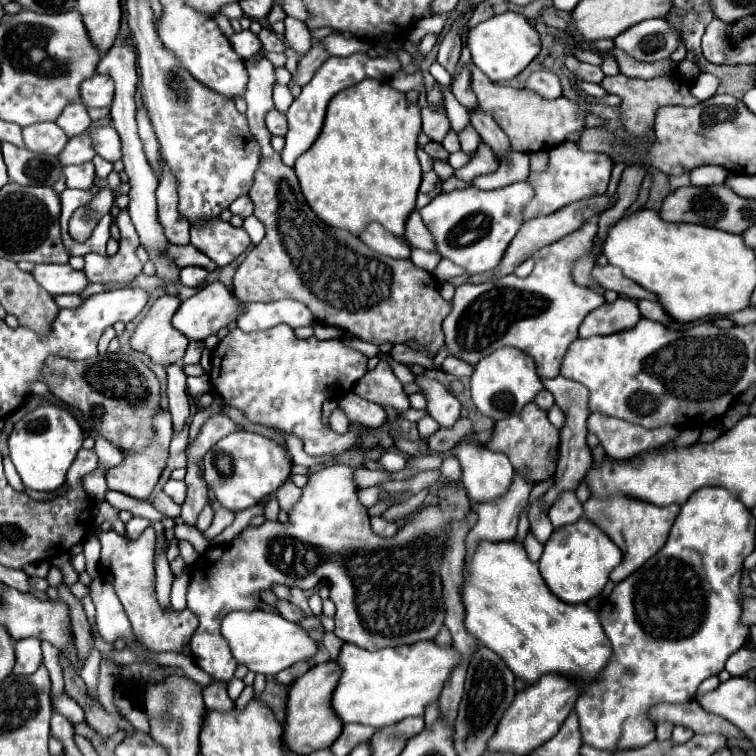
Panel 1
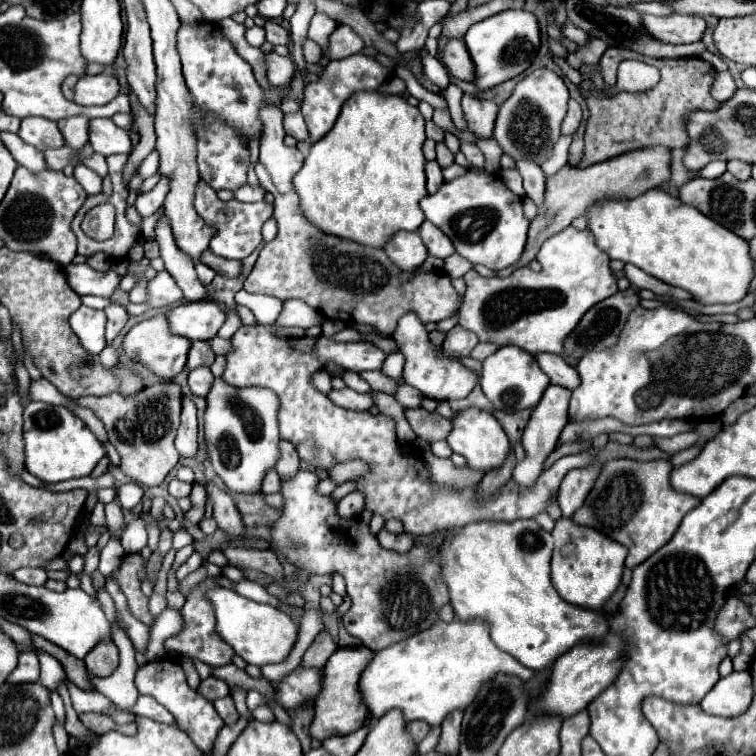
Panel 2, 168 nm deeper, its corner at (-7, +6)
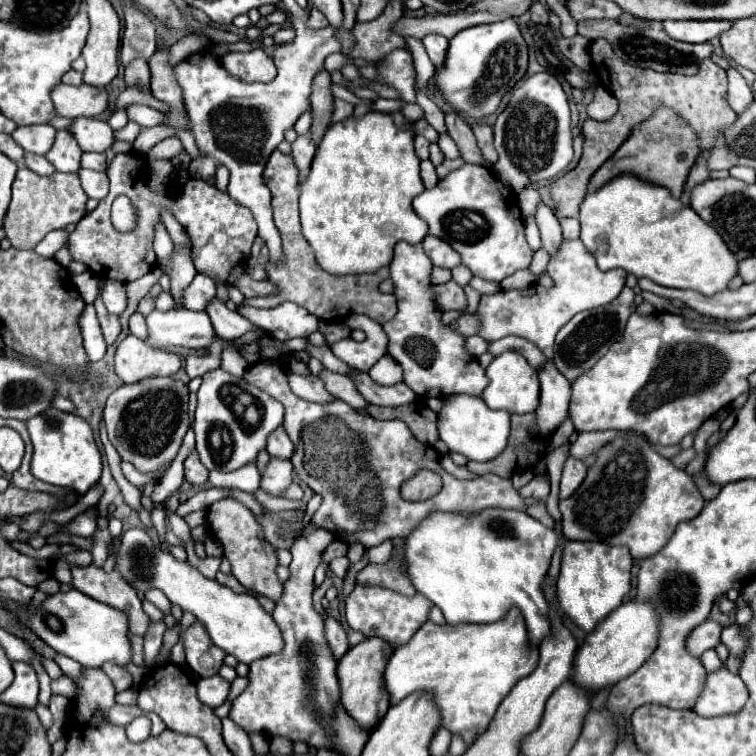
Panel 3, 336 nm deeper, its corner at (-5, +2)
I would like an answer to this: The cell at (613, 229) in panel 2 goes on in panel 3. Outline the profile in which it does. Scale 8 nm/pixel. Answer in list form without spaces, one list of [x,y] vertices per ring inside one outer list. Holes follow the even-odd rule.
[[[621,174],[599,190],[587,192],[579,208],[581,240],[585,248],[595,256],[601,270],[623,268],[625,272],[635,274],[637,278],[649,278],[659,286],[697,290],[705,296],[727,290],[729,280],[737,276],[737,258],[729,254],[729,248],[725,242],[721,242],[721,236],[709,224],[705,224],[695,214],[695,210],[683,206],[681,200],[673,198],[665,186],[653,186],[651,182],[643,182],[633,174]]]

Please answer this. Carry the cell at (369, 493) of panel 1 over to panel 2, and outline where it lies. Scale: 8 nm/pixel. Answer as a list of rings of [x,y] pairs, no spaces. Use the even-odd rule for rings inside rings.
[[[351,492],[339,500],[339,514],[341,516],[361,514],[363,508],[365,508],[365,496],[361,492]]]

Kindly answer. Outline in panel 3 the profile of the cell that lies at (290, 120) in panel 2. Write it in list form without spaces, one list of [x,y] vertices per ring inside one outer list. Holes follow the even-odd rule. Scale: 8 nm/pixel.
[[[309,134],[305,136],[299,136],[295,142],[293,142],[293,162],[299,170],[299,180],[303,180],[309,170],[311,170],[311,162],[313,162],[313,156],[315,156],[315,144],[311,140]]]

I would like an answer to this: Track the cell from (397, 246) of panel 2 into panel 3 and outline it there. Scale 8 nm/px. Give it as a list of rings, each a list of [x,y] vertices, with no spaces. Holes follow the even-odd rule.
[[[399,242],[395,246],[395,256],[389,270],[399,312],[383,324],[383,330],[389,338],[387,354],[403,368],[403,382],[415,390],[415,394],[425,398],[445,398],[449,394],[481,396],[489,380],[479,360],[465,348],[465,336],[457,334],[451,324],[441,320],[443,312],[437,308],[431,288],[433,264],[421,250],[421,244],[409,246],[407,242]]]

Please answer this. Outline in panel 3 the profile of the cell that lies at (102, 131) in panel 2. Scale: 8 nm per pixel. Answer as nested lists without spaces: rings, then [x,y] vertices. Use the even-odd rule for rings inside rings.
[[[77,118],[67,128],[83,152],[105,152],[113,142],[113,130],[97,118]]]

